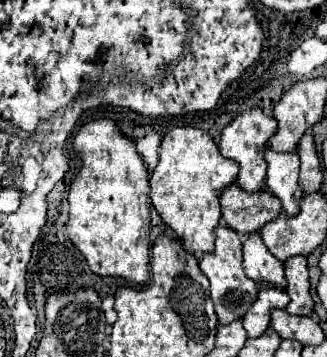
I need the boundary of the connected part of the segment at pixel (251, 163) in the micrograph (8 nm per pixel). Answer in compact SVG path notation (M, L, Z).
M253 106L253 108L247 108L243 110L241 114L237 114L233 118L233 122L229 122L223 132L221 132L221 142L219 142L219 150L223 156L227 158L233 158L239 162L239 178L237 178L237 184L247 190L247 192L257 192L265 186L265 170L267 170L267 164L263 160L263 148L267 144L267 140L273 136L277 128L277 120L263 114L261 108Z

